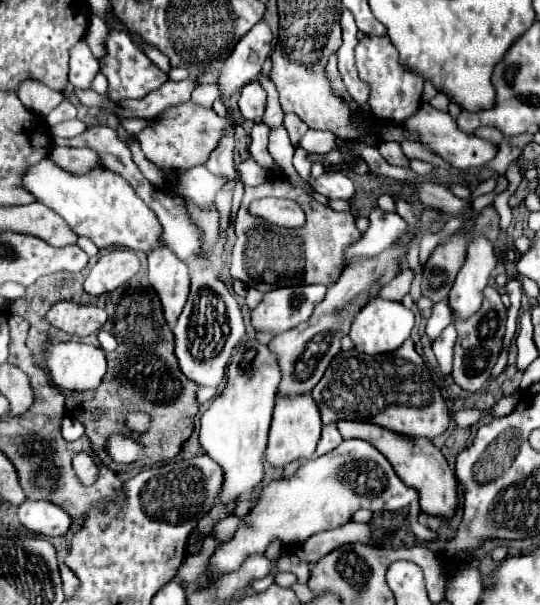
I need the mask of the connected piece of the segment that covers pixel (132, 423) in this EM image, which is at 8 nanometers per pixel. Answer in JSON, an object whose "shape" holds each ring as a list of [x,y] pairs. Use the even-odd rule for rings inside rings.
{"shape":[[[131,412],[131,414],[127,414],[125,426],[127,426],[129,430],[137,432],[137,434],[143,434],[143,432],[149,430],[149,422],[151,422],[149,414],[145,414],[145,412]]]}

